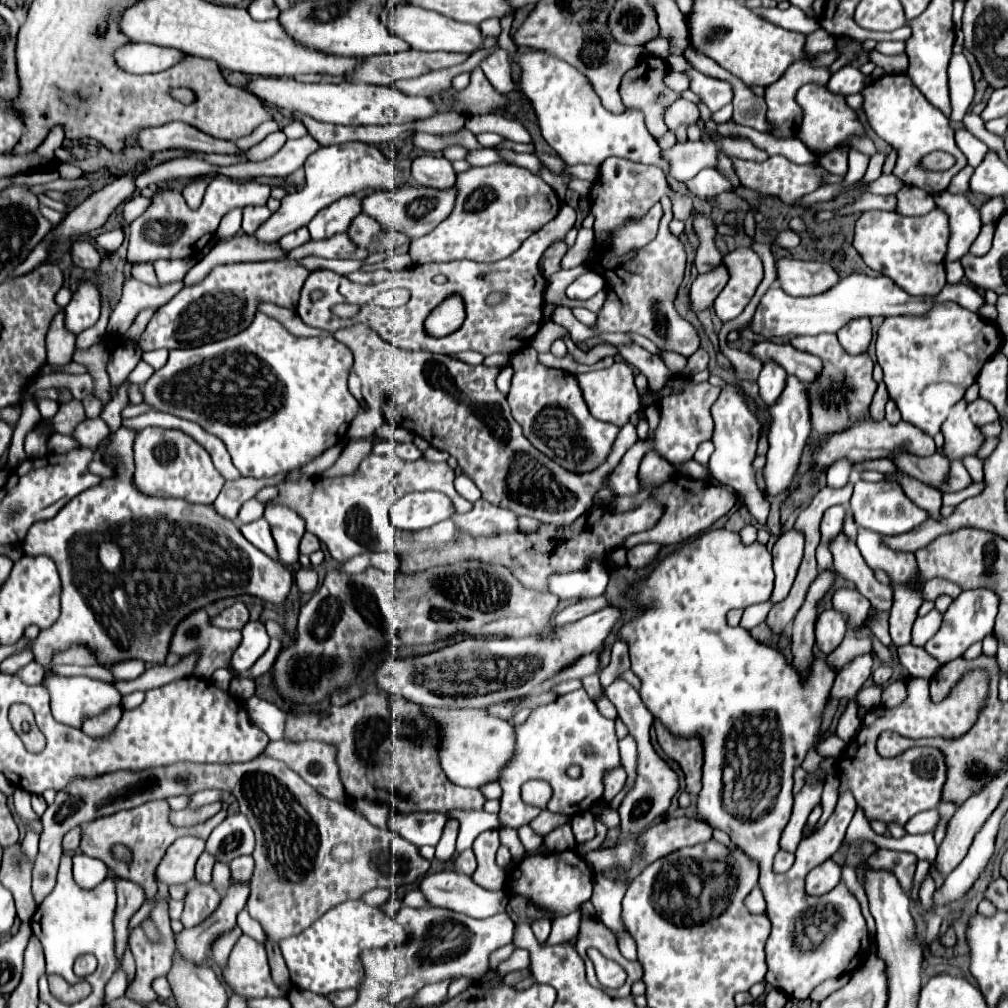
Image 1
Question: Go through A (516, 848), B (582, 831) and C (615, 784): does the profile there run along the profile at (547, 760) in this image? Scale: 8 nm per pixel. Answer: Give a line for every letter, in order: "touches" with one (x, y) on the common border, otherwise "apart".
A: touches (508, 827)
B: touches (581, 812)
C: touches (603, 780)

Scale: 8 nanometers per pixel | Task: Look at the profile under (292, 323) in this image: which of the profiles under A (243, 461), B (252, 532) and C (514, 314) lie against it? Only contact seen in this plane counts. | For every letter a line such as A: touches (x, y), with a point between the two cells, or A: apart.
A: touches (288, 330)
B: apart
C: touches (308, 325)

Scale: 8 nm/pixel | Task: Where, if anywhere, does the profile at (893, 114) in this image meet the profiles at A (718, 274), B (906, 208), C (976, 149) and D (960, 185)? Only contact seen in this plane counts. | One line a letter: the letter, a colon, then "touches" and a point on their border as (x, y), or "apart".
A: apart
B: touches (920, 188)
C: touches (959, 148)
D: touches (955, 174)

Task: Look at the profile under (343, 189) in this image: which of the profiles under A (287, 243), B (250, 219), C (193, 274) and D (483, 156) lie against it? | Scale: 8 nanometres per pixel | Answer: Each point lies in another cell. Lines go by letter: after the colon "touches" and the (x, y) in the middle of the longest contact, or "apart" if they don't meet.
A: touches (290, 232)
B: touches (261, 224)
C: touches (261, 242)
D: apart

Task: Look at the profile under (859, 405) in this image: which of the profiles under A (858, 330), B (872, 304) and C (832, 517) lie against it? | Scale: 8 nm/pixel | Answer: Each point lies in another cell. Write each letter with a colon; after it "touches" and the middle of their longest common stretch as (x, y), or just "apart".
A: touches (845, 350)
B: touches (813, 335)
C: apart

